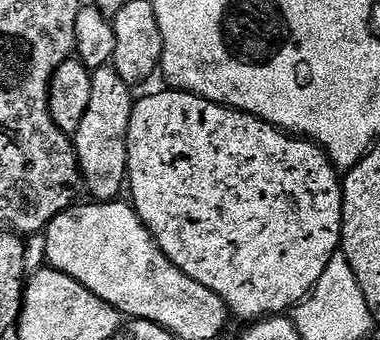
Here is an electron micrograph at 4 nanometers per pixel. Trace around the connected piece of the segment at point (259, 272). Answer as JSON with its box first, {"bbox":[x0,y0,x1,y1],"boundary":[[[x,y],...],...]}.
{"bbox":[126,90,343,322],"boundary":[[[166,90],[167,92],[155,92],[152,96],[138,97],[131,111],[129,118],[129,134],[127,135],[127,182],[126,187],[131,188],[131,197],[129,203],[135,212],[141,218],[141,222],[148,230],[151,231],[151,237],[157,242],[157,246],[169,258],[169,262],[173,262],[173,266],[180,268],[189,278],[193,278],[193,282],[201,282],[201,286],[205,286],[209,290],[213,290],[213,294],[217,294],[227,304],[227,311],[232,317],[235,316],[239,320],[247,320],[243,322],[254,322],[264,319],[268,316],[282,316],[290,313],[292,309],[303,303],[310,296],[311,291],[317,286],[317,282],[321,278],[321,274],[325,274],[325,266],[329,266],[329,258],[333,258],[340,251],[341,241],[343,239],[343,186],[341,183],[340,169],[331,163],[331,159],[324,154],[323,149],[313,140],[304,140],[294,134],[288,134],[282,128],[275,128],[271,124],[265,123],[261,118],[251,116],[247,112],[239,112],[235,108],[228,108],[222,104],[214,104],[200,96],[194,96],[192,92],[180,92],[178,90]]]}

